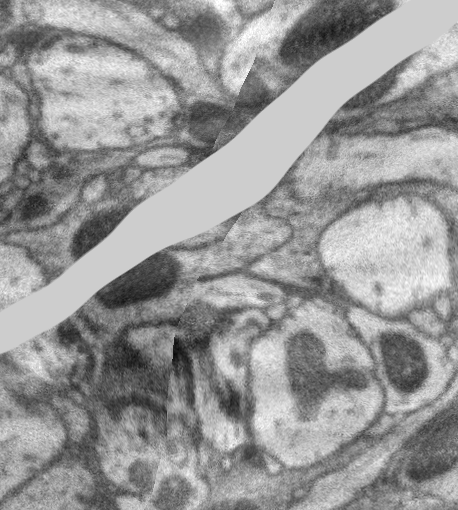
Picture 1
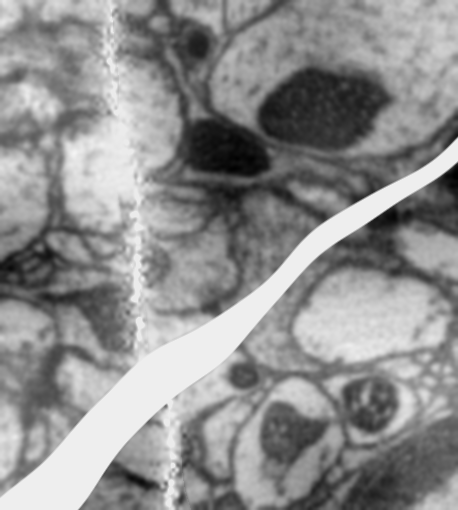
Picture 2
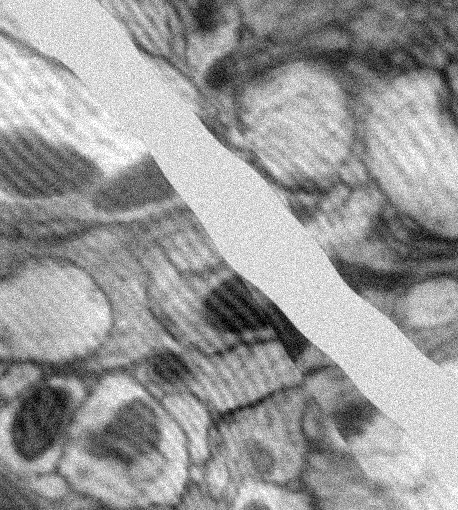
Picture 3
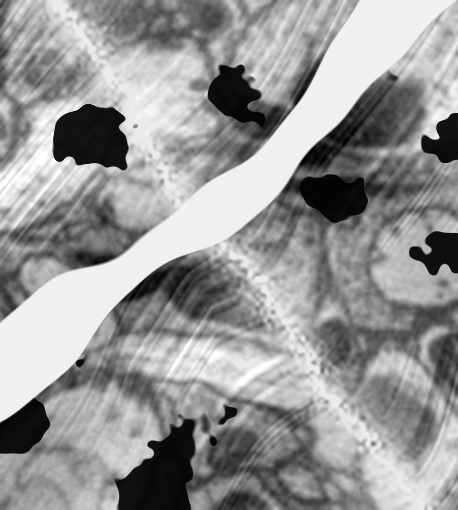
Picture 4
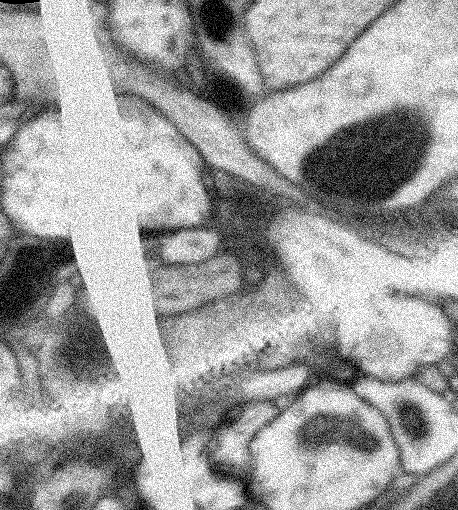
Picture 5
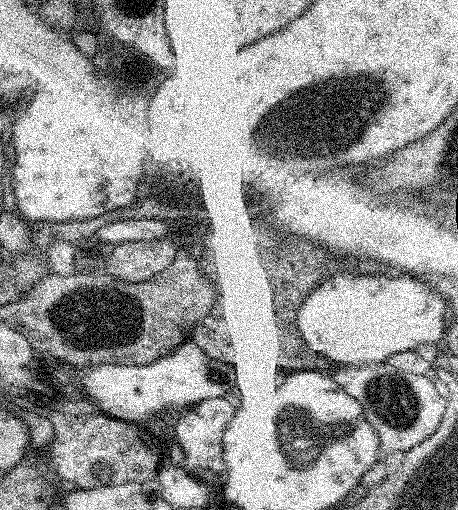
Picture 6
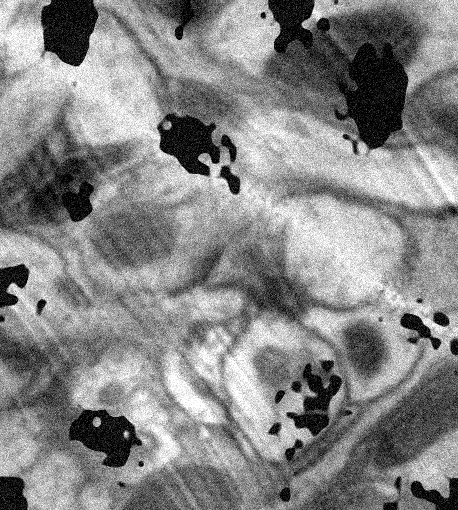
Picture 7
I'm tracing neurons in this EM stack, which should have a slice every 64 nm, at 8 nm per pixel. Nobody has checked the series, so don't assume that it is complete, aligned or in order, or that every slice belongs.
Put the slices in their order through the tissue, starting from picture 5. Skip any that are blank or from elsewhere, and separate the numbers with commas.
5, 7, 1, 6, 2, 3, 4

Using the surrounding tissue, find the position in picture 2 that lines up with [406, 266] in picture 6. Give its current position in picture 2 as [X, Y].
[410, 267]

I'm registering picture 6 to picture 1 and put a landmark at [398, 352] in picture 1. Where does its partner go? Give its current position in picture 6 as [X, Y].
[384, 390]

